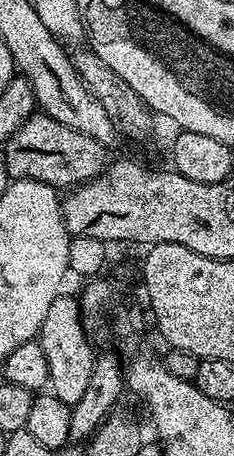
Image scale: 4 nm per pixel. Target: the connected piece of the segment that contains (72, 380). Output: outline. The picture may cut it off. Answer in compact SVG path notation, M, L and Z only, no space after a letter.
M67 293L56 296L54 305L50 305L49 311L46 312L46 321L42 321L40 326L38 342L48 358L48 382L51 394L69 405L82 401L82 393L86 393L86 385L90 385L97 352L80 321L79 298L72 296L71 299Z

